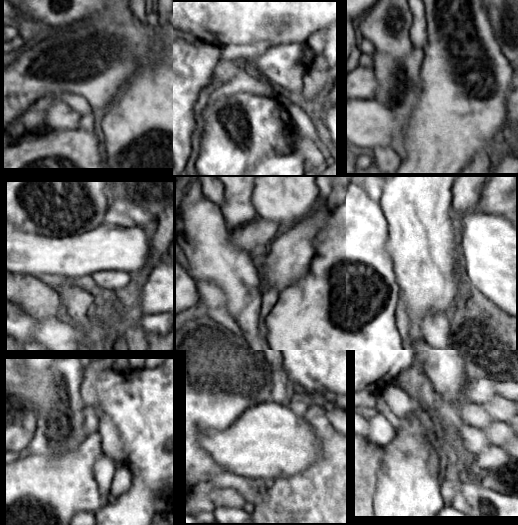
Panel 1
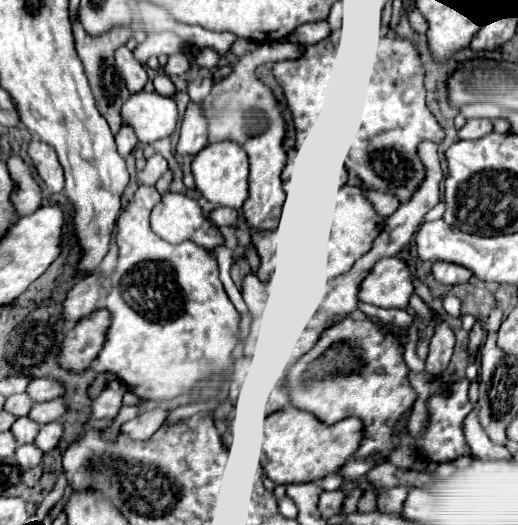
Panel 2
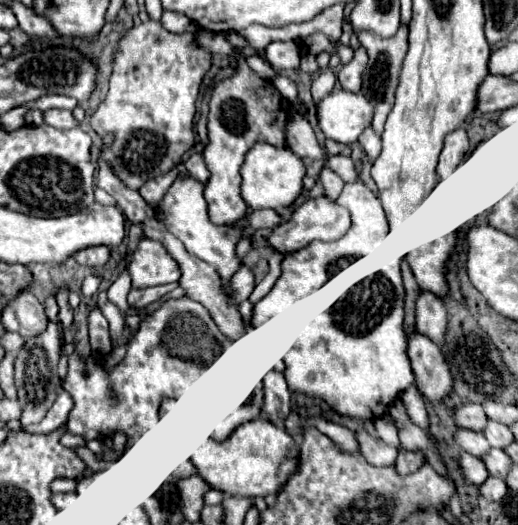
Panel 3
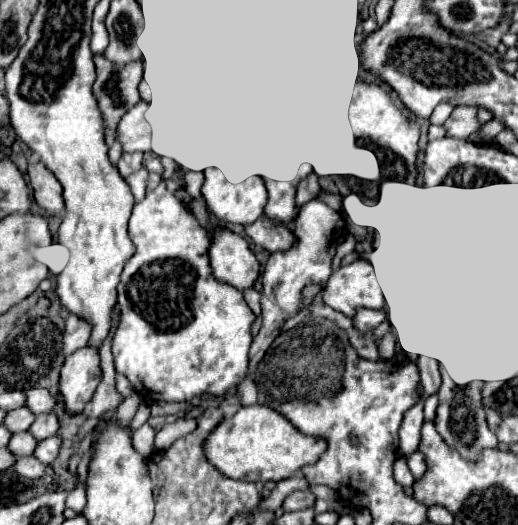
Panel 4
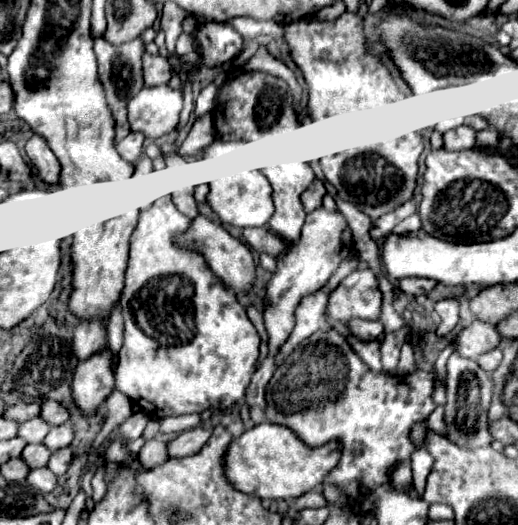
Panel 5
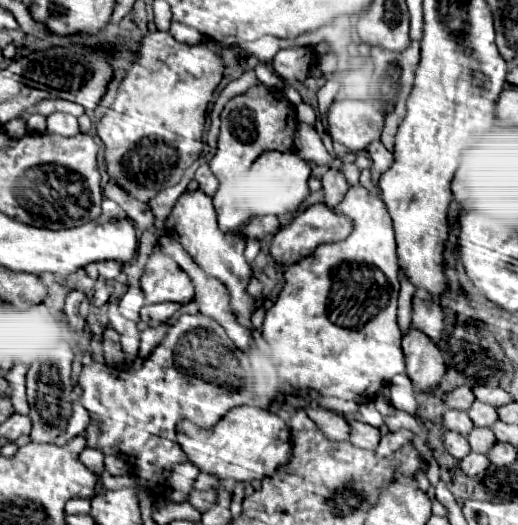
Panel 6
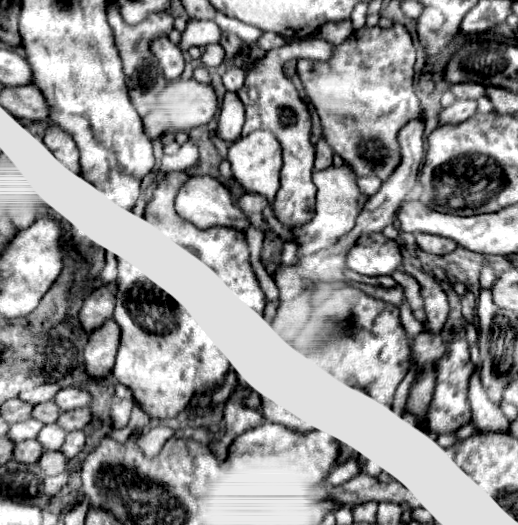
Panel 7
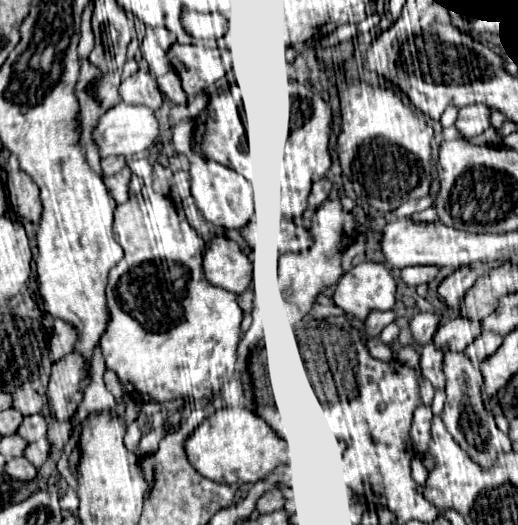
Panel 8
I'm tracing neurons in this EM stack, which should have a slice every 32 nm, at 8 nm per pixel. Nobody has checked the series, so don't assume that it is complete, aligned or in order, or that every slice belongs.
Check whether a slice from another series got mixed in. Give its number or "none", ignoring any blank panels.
none

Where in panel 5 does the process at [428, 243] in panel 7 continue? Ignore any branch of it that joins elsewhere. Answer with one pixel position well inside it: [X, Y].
[415, 286]

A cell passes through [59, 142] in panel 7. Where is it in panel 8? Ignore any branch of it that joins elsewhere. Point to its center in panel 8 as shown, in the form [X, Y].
[24, 195]

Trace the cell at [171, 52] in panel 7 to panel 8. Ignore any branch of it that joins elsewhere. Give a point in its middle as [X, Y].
[142, 90]

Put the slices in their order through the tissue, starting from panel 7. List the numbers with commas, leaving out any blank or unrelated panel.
7, 2, 3, 6, 5, 1, 4, 8

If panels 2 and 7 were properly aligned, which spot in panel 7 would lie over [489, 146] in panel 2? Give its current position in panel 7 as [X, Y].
[471, 130]

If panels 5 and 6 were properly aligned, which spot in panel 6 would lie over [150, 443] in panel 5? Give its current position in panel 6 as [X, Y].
[371, 427]

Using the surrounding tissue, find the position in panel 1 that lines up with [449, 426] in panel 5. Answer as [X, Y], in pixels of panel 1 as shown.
[74, 431]

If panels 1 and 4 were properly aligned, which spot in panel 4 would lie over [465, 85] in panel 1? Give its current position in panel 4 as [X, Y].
[53, 88]

